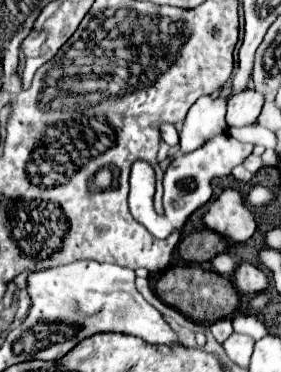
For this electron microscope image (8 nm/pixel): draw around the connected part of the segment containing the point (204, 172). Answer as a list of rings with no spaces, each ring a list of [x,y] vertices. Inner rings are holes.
[[[218,135],[218,137],[210,139],[198,151],[192,151],[192,153],[186,153],[186,155],[180,155],[180,157],[172,159],[168,169],[164,171],[164,197],[162,197],[164,215],[160,217],[162,219],[162,227],[154,229],[154,237],[164,239],[174,229],[182,229],[182,225],[188,219],[188,215],[192,211],[196,211],[198,207],[202,207],[212,197],[212,187],[210,187],[212,179],[230,175],[232,169],[236,165],[240,165],[250,153],[252,153],[252,145],[240,143],[234,137],[230,137],[230,135]]]

